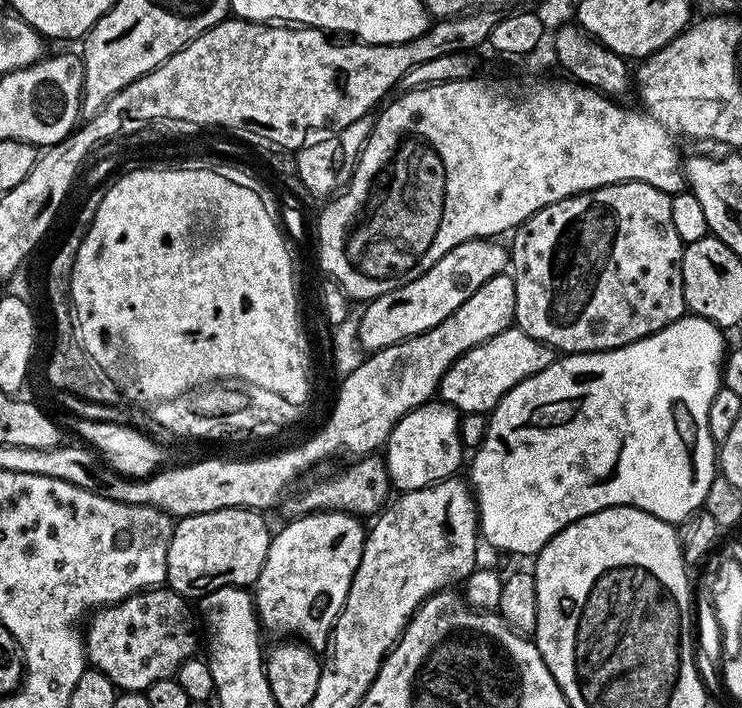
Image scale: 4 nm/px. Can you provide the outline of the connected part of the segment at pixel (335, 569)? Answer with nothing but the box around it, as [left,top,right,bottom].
[254,510,366,646]

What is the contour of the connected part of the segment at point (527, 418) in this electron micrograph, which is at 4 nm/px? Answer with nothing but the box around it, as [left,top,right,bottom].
[470,314,726,558]

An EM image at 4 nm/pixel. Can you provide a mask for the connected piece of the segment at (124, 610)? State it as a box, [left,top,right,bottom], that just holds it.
[84,586,202,692]

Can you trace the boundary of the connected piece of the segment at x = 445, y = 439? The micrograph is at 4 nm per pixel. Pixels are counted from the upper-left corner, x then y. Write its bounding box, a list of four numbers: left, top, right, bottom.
[382,402,466,493]

